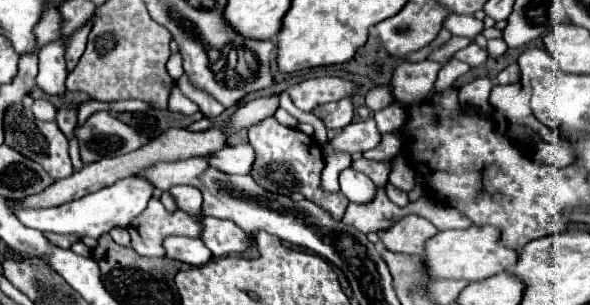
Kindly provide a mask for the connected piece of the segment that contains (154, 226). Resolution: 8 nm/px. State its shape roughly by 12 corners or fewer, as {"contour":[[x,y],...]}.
{"contour":[[158,197],[128,227],[130,247],[162,257],[170,235],[200,237],[198,217],[166,211]]}

